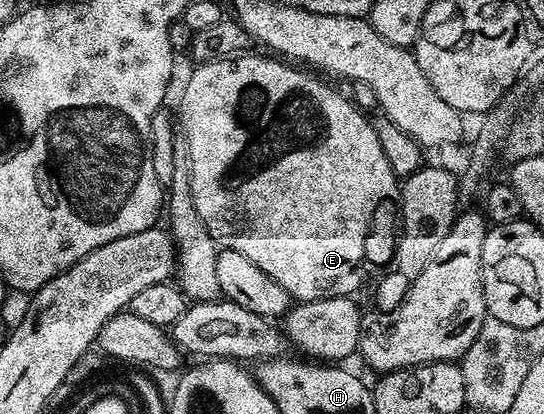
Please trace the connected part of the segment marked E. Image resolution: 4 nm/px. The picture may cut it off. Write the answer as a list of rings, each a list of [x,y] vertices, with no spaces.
[[[244,52],[237,58],[196,65],[183,86],[177,122],[189,144],[191,187],[193,204],[197,204],[197,216],[205,220],[205,228],[209,228],[209,236],[213,236],[216,244],[224,250],[241,252],[245,260],[253,260],[253,264],[257,264],[265,276],[273,276],[273,280],[277,280],[277,284],[281,284],[281,288],[285,288],[285,292],[289,292],[296,303],[354,295],[354,290],[363,282],[363,230],[367,230],[367,214],[371,214],[371,206],[375,206],[384,195],[399,195],[400,179],[381,148],[381,140],[372,119],[367,119],[341,91],[326,86],[322,77],[306,69],[296,68],[275,56],[262,58],[255,53]]]

